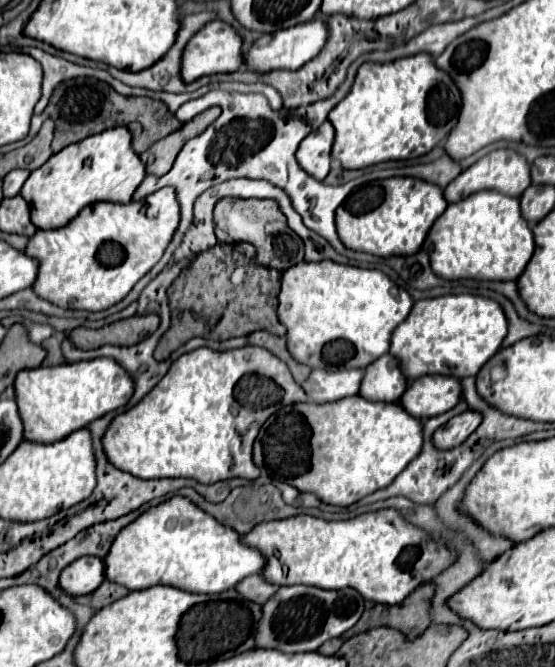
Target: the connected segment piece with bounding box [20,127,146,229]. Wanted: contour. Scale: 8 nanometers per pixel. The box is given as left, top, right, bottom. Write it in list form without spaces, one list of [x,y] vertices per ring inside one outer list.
[[[114,127],[90,135],[52,155],[40,169],[30,173],[20,195],[30,203],[32,225],[38,229],[58,229],[70,223],[86,205],[98,201],[128,203],[136,185],[142,183],[144,177],[146,169],[130,149],[130,133],[122,127]]]

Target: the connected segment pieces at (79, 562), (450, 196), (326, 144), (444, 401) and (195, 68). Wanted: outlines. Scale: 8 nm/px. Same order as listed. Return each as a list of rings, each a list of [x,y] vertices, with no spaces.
[[[80,557],[62,569],[58,585],[68,595],[88,595],[104,581],[104,561],[98,557]]]
[[[496,149],[478,159],[474,165],[470,165],[466,171],[462,171],[450,185],[444,189],[444,199],[448,203],[460,201],[460,197],[468,197],[470,193],[482,191],[482,189],[496,189],[502,195],[508,197],[520,197],[520,193],[530,185],[530,165],[528,161],[518,155],[512,149]]]
[[[324,121],[324,125],[320,125],[314,133],[310,133],[310,137],[306,137],[296,151],[298,165],[318,181],[322,181],[330,171],[332,141],[334,129],[328,121]]]
[[[426,375],[414,379],[406,393],[400,397],[400,405],[416,419],[428,419],[452,409],[462,397],[460,381],[444,375]]]
[[[218,19],[206,23],[196,35],[190,37],[190,41],[186,43],[186,47],[182,51],[182,63],[180,63],[182,81],[190,83],[190,81],[196,81],[196,79],[200,79],[204,75],[238,71],[240,65],[242,65],[242,49],[240,49],[240,45],[242,45],[242,37],[228,23],[218,21]]]

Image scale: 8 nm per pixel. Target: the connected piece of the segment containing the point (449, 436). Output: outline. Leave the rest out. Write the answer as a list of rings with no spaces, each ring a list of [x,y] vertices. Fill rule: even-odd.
[[[464,411],[456,417],[452,417],[446,425],[442,425],[438,431],[434,431],[432,435],[432,443],[436,449],[452,449],[460,443],[466,441],[466,437],[478,427],[478,421],[482,421],[482,417],[478,417],[478,413],[474,411]]]

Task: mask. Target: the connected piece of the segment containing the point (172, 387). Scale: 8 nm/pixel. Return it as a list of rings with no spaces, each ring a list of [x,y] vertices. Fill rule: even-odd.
[[[246,345],[232,351],[202,347],[180,355],[138,405],[112,419],[102,437],[106,459],[120,471],[140,479],[188,477],[202,485],[234,477],[256,479],[260,469],[252,463],[252,443],[260,427],[250,427],[250,409],[242,407],[232,395],[236,381],[248,373],[262,373],[274,379],[284,389],[282,405],[308,399],[292,379],[286,363],[262,347]]]

